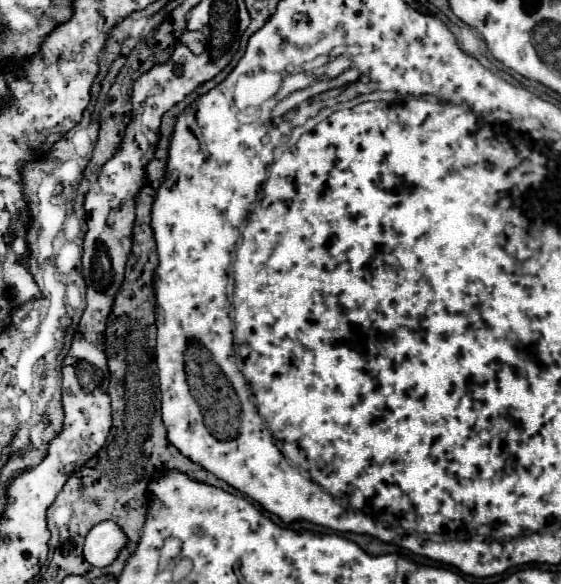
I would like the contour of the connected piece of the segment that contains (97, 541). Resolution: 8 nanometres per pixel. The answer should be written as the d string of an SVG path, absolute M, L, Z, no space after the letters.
M114 522L96 524L84 540L84 558L92 566L108 566L126 544L124 532Z

